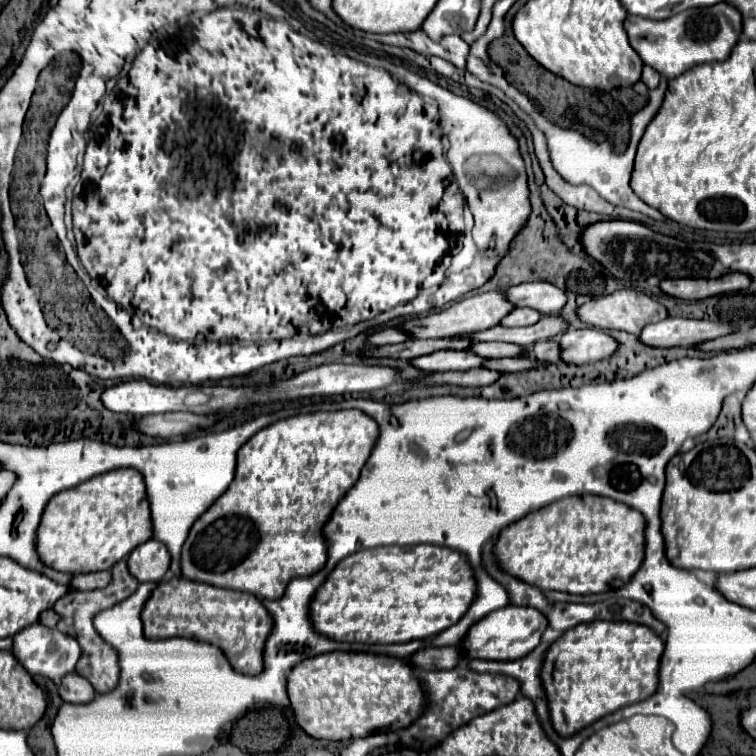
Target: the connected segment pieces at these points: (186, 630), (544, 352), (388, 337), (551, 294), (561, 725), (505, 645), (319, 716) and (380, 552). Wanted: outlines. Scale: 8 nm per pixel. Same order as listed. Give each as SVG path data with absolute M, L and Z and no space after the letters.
M173 577L171 581L159 583L151 591L151 597L143 605L141 621L147 639L189 637L207 641L225 653L235 671L257 675L263 669L263 645L271 633L271 615L251 593Z
M549 339L549 341L543 341L543 343L535 343L533 357L539 359L539 361L557 363L559 361L559 343L555 339Z
M387 327L387 329L379 329L379 331L371 333L371 335L367 335L365 341L369 345L389 345L389 343L401 343L405 339L409 339L409 337L403 335L403 331L393 329L393 327Z
M523 283L523 285L513 285L513 287L509 287L505 291L505 297L511 299L511 303L515 307L545 307L545 309L535 309L541 315L559 313L561 307L567 301L565 291L557 289L551 283Z
M591 621L591 623L581 623L581 625L567 629L561 637L557 637L547 647L547 651L543 655L541 673L539 673L543 691L547 695L553 729L561 737L571 737L577 731L595 723L597 719L601 719L625 705L651 697L659 683L657 671L659 671L659 659L661 659L663 649L665 649L663 641L649 627L637 625L637 623Z
M507 605L483 617L479 623L475 623L475 627L467 631L461 647L463 651L467 651L467 659L515 661L539 645L539 639L545 629L547 629L547 619L537 609Z
M321 653L297 663L287 677L287 695L295 721L315 739L343 741L367 737L381 729L409 727L425 709L425 693L409 663L387 655Z
M435 545L373 547L373 549L357 551L357 553L345 557L343 561L339 561L335 565L335 569L329 573L329 577L325 579L325 583L317 589L317 593L311 599L309 619L311 619L311 625L315 627L317 633L323 633L325 637L329 637L333 641L349 641L349 643L353 643L353 641L357 641L357 643L407 643L407 641L413 641L415 639L413 635L419 635L417 639L429 639L433 635L437 635L439 631L455 625L463 617L463 613L469 609L469 605L473 603L473 599L475 599L475 579L473 579L473 573L471 573L471 567L469 567L467 559L459 551L453 551L453 549L447 549L447 547L435 547Z

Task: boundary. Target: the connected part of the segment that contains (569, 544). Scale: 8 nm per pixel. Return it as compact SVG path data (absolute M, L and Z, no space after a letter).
M577 495L559 499L511 523L511 527L499 533L497 543L493 547L493 555L505 573L533 587L539 587L541 591L565 591L575 595L605 593L627 585L633 573L639 569L645 545L643 533L645 533L645 519L639 511L631 509L629 505L599 495Z

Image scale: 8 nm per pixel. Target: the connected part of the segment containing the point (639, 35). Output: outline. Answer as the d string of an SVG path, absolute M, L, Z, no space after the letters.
M717 3L715 7L681 11L661 21L635 19L635 15L627 15L623 21L623 27L627 31L631 47L639 53L643 63L659 71L661 77L673 79L695 65L725 61L741 37L741 15L735 7L727 3Z

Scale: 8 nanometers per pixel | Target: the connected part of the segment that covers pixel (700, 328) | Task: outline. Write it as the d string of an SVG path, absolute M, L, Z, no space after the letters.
M669 317L659 323L647 325L639 339L651 347L693 347L703 341L711 341L733 333L735 329L727 327L727 323L713 323L713 321L697 321L697 319L683 319L683 317Z

